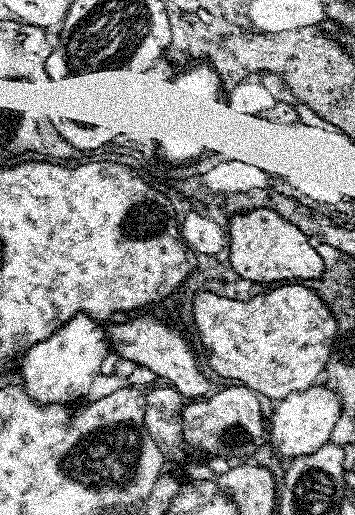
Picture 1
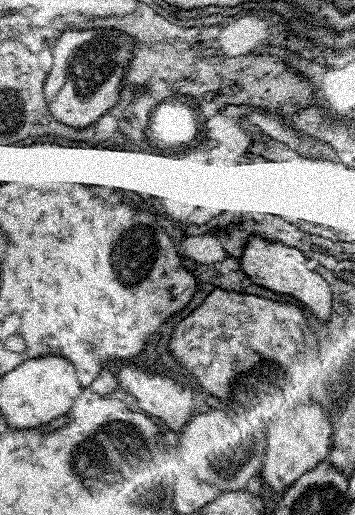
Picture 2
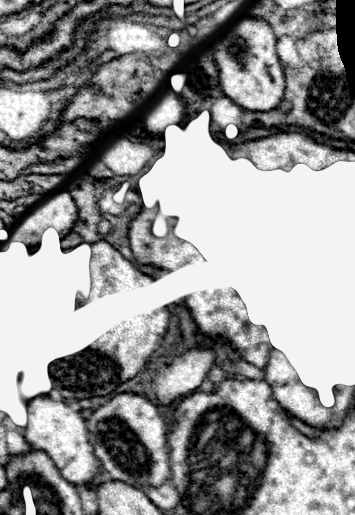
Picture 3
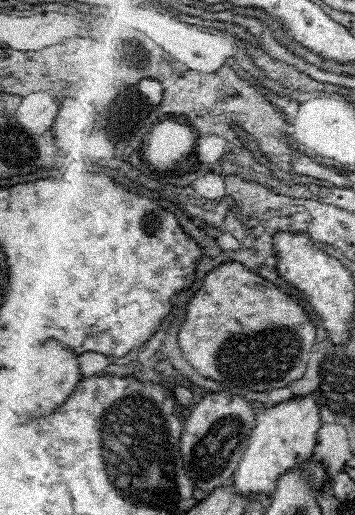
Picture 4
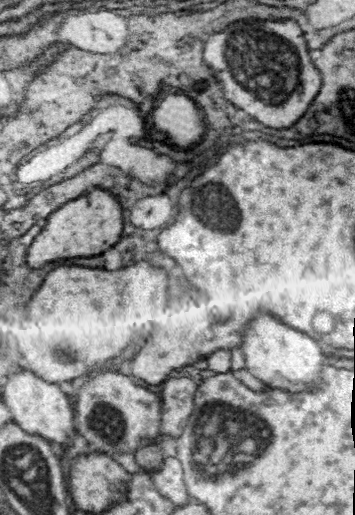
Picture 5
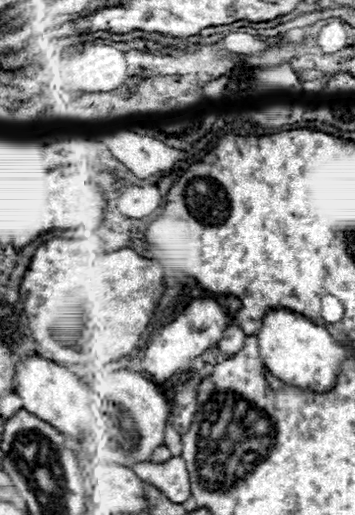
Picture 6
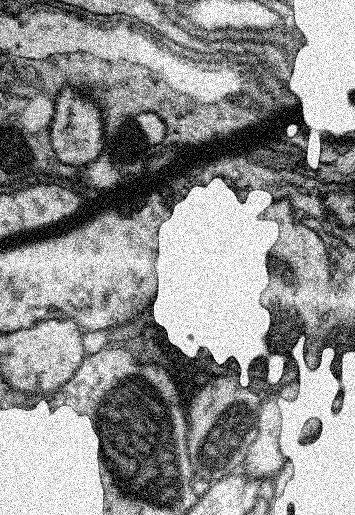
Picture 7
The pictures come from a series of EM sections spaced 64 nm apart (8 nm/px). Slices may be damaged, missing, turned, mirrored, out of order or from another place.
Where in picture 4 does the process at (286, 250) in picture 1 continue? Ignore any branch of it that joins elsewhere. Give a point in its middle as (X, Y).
(325, 286)

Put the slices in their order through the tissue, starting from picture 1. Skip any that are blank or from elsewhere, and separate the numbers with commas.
1, 5, 6, 2, 3, 7, 4

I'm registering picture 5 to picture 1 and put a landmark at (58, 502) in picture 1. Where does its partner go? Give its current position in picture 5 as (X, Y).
(278, 471)

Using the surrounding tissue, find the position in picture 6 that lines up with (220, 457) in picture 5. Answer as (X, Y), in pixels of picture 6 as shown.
(230, 456)

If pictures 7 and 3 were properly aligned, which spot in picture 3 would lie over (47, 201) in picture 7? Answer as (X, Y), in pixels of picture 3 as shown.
(291, 157)

